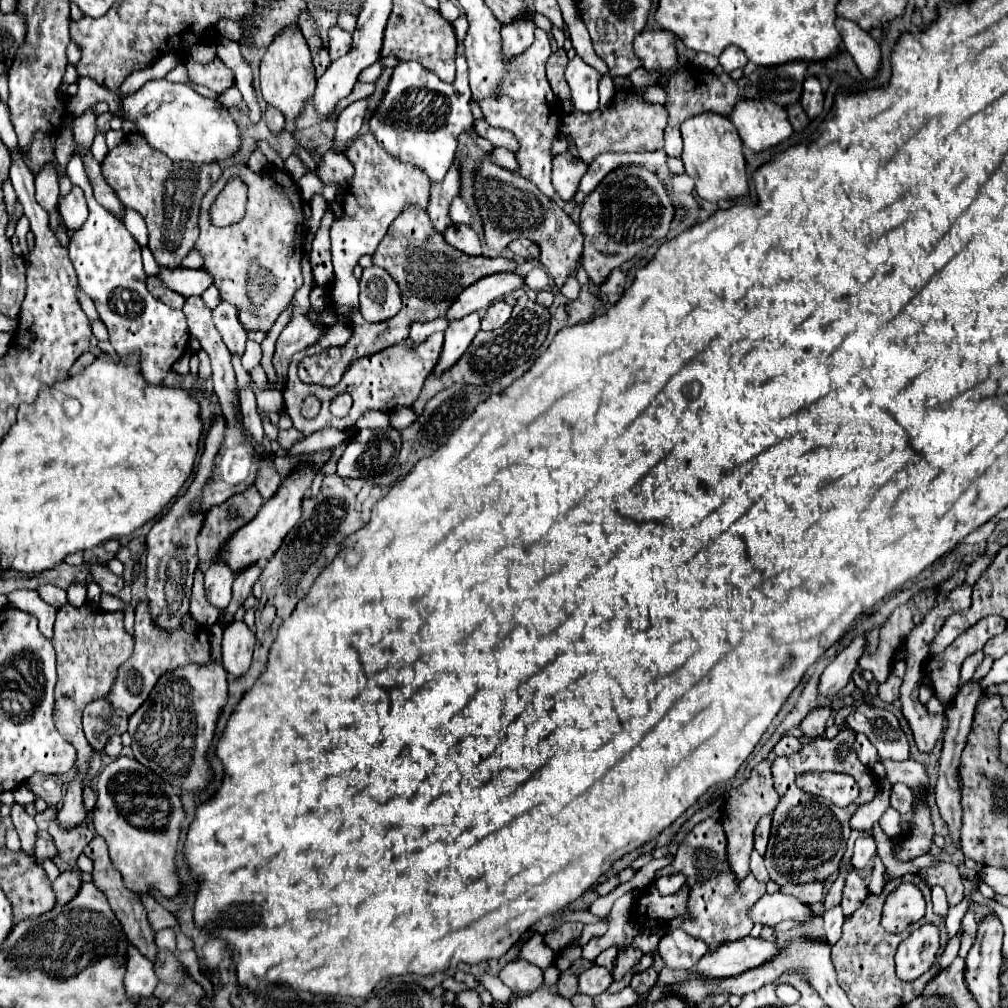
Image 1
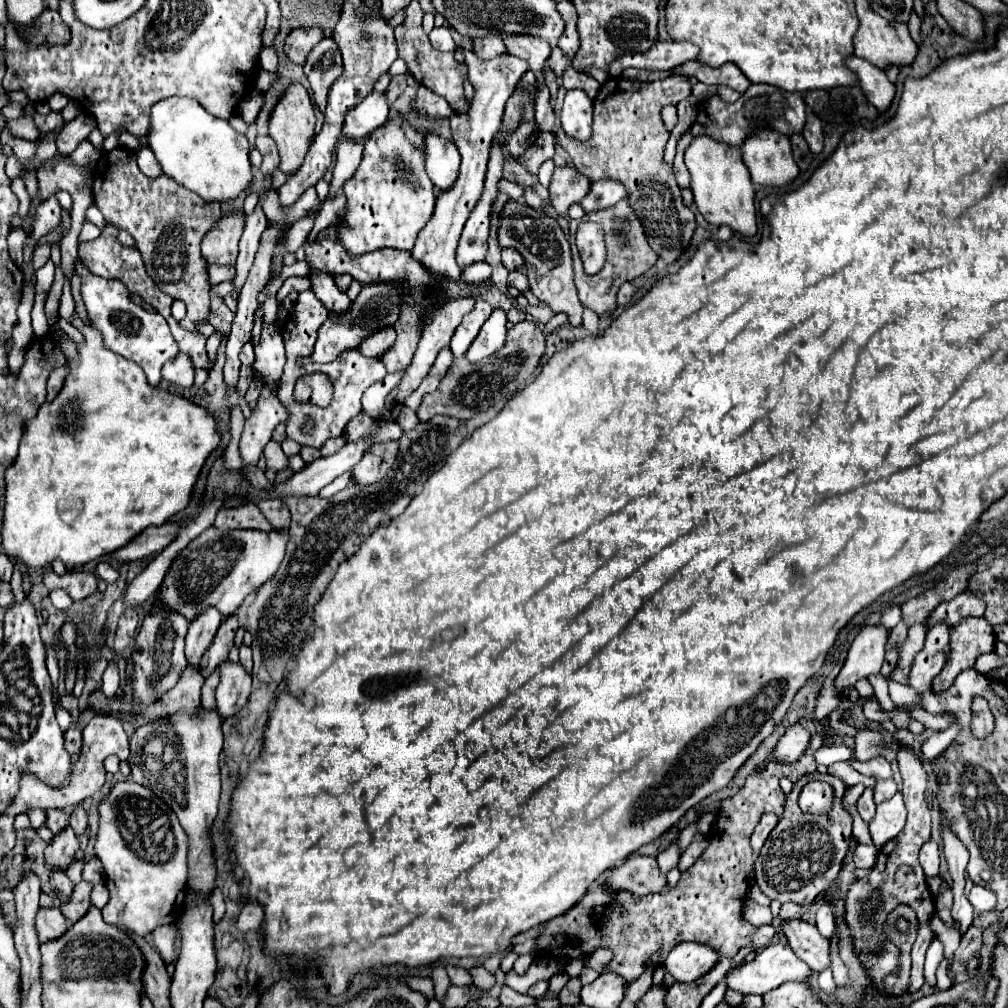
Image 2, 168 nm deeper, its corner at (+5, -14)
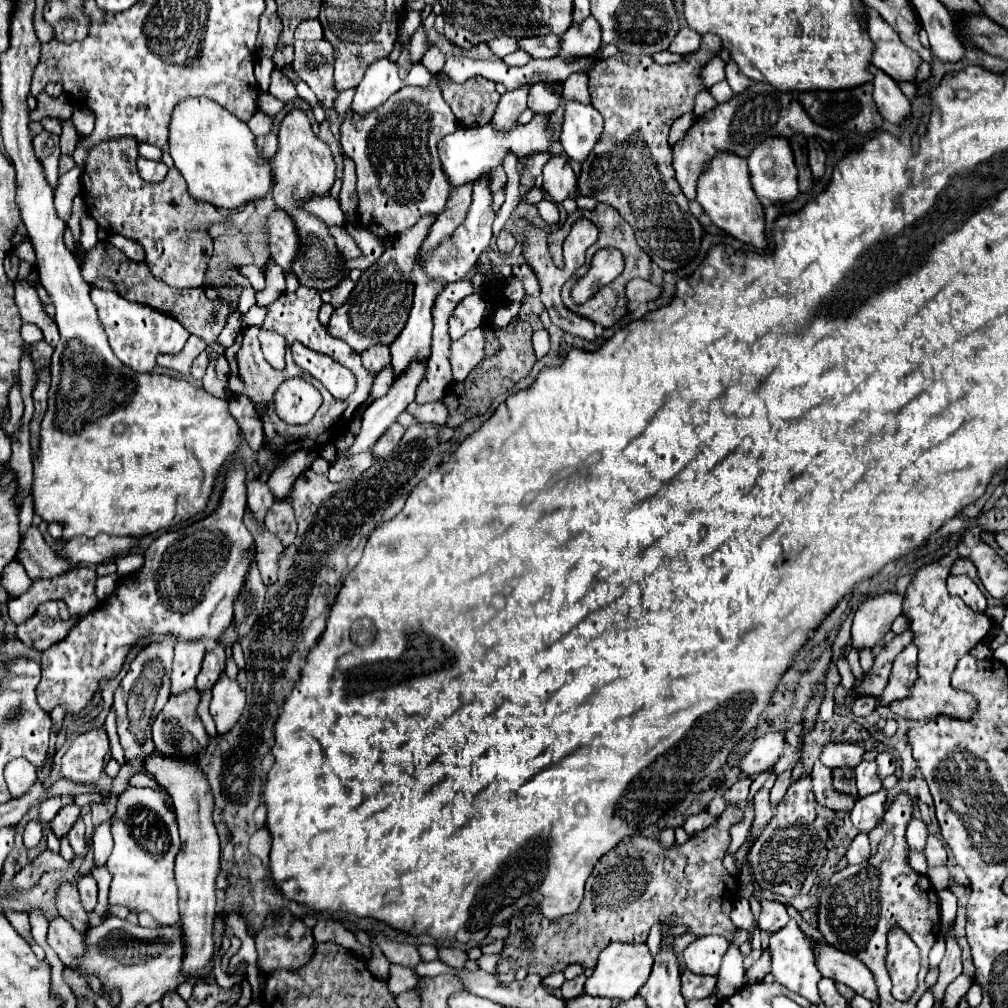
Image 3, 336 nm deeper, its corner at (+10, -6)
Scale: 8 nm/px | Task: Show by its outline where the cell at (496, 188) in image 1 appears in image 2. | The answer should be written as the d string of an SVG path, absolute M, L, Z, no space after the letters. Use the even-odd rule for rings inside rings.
M510 200L500 218L498 240L500 240L502 248L512 246L524 256L526 266L528 266L528 280L530 280L534 296L540 302L548 304L556 314L564 312L572 326L582 326L582 310L584 308L576 296L570 244L568 244L564 232L560 230L558 222L544 212L538 212L526 204L518 204L518 202Z

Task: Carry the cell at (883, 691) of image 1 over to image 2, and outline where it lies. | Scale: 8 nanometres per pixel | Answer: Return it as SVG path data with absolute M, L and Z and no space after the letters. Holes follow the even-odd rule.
M866 700L864 702L864 716L868 720L874 720L874 722L882 722L882 720L890 720L892 718L888 712L884 712L880 708L880 704L876 700Z

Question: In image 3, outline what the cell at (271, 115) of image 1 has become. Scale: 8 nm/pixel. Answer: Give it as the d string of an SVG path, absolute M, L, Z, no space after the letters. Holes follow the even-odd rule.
M269 132L265 136L257 136L255 144L257 144L257 150L263 158L271 158L277 152L277 136L273 132Z

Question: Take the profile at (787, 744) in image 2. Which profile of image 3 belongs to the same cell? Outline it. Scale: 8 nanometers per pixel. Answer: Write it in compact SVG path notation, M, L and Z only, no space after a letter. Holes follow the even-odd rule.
M769 732L757 738L751 746L751 750L741 760L741 770L749 776L755 776L759 772L769 770L783 754L785 754L787 742L785 732Z

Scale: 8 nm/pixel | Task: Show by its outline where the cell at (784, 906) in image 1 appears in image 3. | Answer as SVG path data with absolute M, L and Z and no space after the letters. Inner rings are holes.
M811 938L811 948L815 954L815 964L825 978L847 984L857 994L865 996L871 1002L877 1002L877 988L871 972L861 964L859 958L841 952L839 948Z

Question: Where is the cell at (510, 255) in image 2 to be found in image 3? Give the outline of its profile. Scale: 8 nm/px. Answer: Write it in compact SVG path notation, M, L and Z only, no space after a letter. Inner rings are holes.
M501 230L501 234L497 236L497 248L499 248L499 252L507 254L507 252L511 252L515 248L515 244L517 244L517 240L513 238L513 234Z

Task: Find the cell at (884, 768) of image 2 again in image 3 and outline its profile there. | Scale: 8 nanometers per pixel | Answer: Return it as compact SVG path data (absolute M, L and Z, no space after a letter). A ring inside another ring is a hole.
M843 742L843 744L825 744L821 752L821 762L829 768L855 768L865 756L865 748L855 742Z

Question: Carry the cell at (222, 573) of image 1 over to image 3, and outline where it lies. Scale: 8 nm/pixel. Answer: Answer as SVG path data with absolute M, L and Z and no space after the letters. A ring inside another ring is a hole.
M177 640L173 672L171 672L171 692L183 692L195 686L195 676L201 670L203 656L205 656L205 640Z

